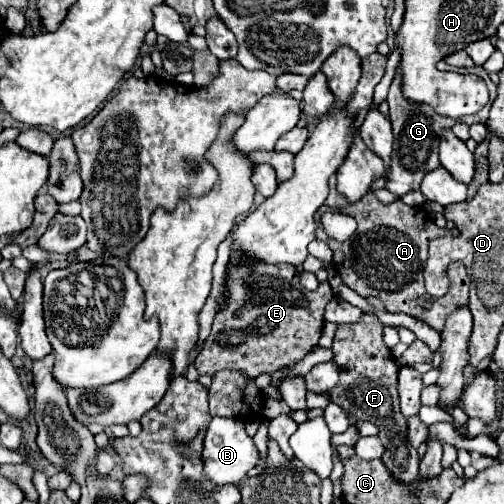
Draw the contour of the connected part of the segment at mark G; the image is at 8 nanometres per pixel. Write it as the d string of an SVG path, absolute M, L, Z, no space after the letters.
M398 76L394 78L394 82L390 86L388 104L390 104L390 120L392 120L394 140L398 140L398 154L392 156L392 170L390 170L390 176L388 176L388 182L386 182L386 190L390 190L396 198L402 198L406 192L418 190L422 178L430 170L440 166L440 160L438 160L440 130L452 128L460 120L444 118L444 116L436 114L434 110L426 110L426 106L406 102L404 96L402 96L402 90L400 90Z

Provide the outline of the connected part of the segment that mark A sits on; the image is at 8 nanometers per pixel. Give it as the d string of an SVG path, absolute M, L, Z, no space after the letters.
M368 192L360 202L348 204L344 208L338 208L340 214L348 214L356 218L358 228L356 234L346 242L336 242L326 236L320 216L328 212L328 206L320 206L316 212L316 240L322 240L330 246L334 252L334 268L340 274L342 282L352 288L362 298L378 298L388 312L404 312L408 316L414 316L428 324L434 330L442 330L446 316L458 308L468 304L468 274L464 264L460 262L450 263L447 274L450 279L448 292L442 298L432 298L424 288L424 264L428 254L428 240L456 234L456 230L438 228L434 220L428 216L424 208L412 208L404 204L402 200L394 200L392 204L382 204L374 192Z

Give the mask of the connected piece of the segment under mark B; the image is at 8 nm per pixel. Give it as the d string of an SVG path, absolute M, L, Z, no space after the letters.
M212 418L210 420L210 426L208 426L206 438L204 438L202 456L204 456L204 472L206 472L206 476L212 482L216 482L218 486L238 484L260 462L258 448L254 446L252 438L246 434L244 422L234 420L234 418Z

